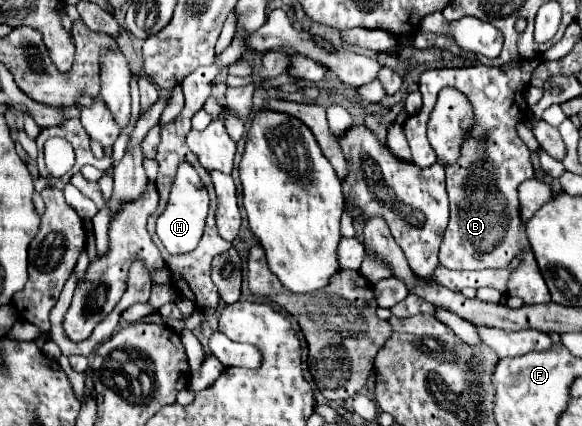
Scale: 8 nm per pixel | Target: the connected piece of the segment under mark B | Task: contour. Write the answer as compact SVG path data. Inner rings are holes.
M538 60L522 62L522 68L512 68L508 72L500 72L498 68L490 68L490 66L482 66L482 64L468 66L468 68L426 70L420 76L420 92L422 92L424 106L418 114L408 116L406 122L404 122L404 132L406 132L408 144L412 148L412 160L418 166L430 166L436 160L436 156L434 156L432 146L428 144L428 138L426 138L426 124L428 124L428 116L430 116L430 112L436 104L438 92L444 86L452 86L452 88L464 92L468 96L470 104L476 104L478 122L476 122L470 138L464 142L458 162L452 164L452 166L446 166L446 188L448 188L448 198L450 198L450 222L448 222L448 228L446 228L446 234L444 234L442 246L440 246L440 264L450 268L450 270L506 268L510 264L510 260L524 248L526 256L524 256L520 268L510 276L510 296L518 296L526 304L550 302L550 292L548 292L544 278L538 270L534 254L530 254L530 246L528 246L528 240L526 240L526 234L524 234L524 222L520 220L520 204L518 204L518 194L516 194L516 188L520 186L520 182L534 178L534 168L532 168L532 162L530 162L530 150L522 142L522 138L518 136L516 122L524 114L528 114L524 90L526 90L526 84L530 80L530 74L536 66L538 66Z

